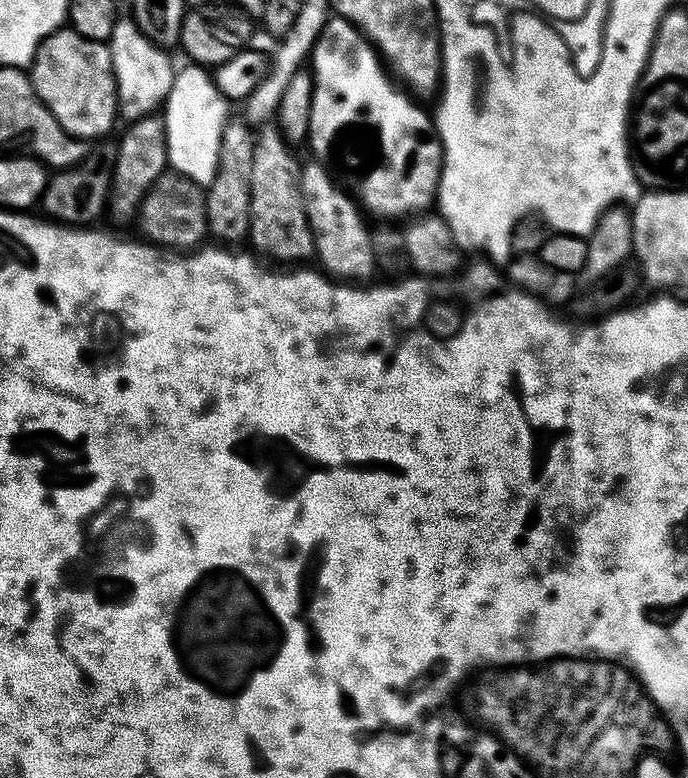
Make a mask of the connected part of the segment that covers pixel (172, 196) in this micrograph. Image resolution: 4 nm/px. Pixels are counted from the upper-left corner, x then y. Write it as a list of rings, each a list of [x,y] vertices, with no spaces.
[[[179,174],[159,176],[152,184],[152,189],[144,195],[138,209],[138,225],[144,231],[143,239],[168,250],[192,250],[205,243],[204,236],[209,235],[206,215],[206,196],[201,185],[195,184],[188,177]]]

